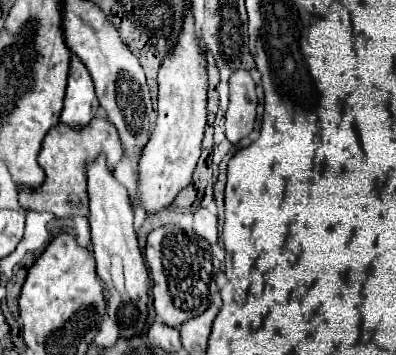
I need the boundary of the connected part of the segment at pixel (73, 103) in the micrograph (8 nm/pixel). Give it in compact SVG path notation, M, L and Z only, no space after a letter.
M72 55L60 121L72 127L82 127L96 115L96 109L98 109L98 99L88 69L76 55Z

